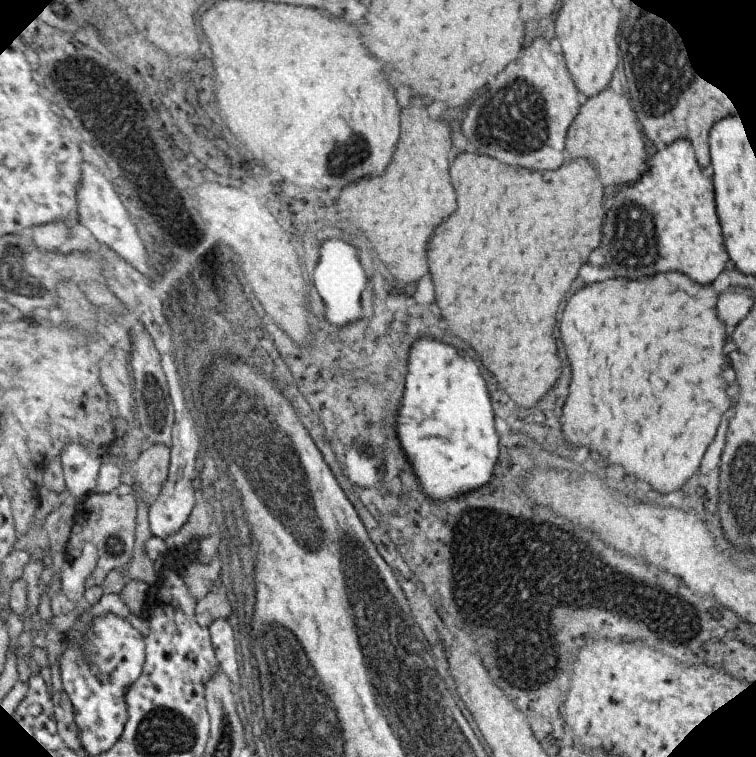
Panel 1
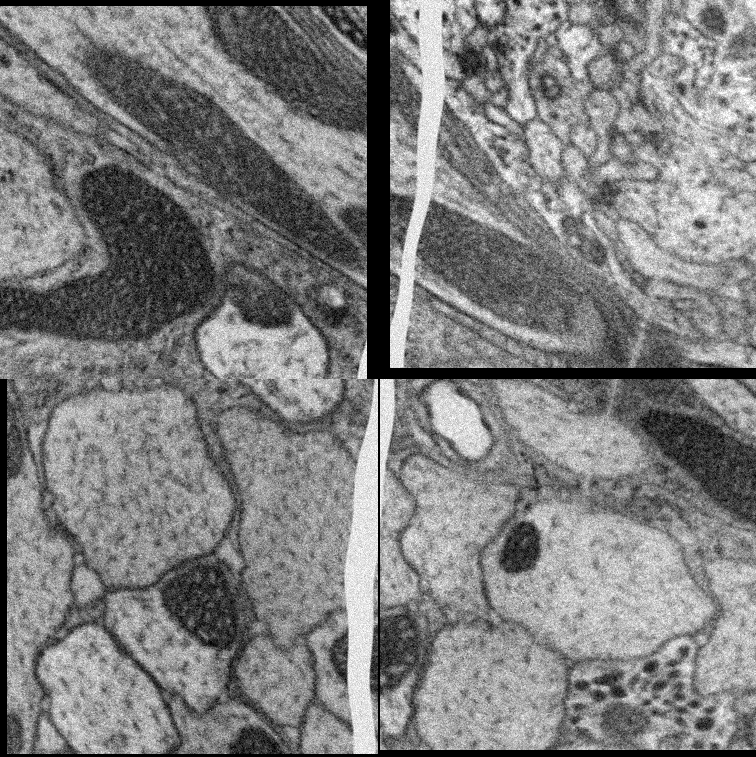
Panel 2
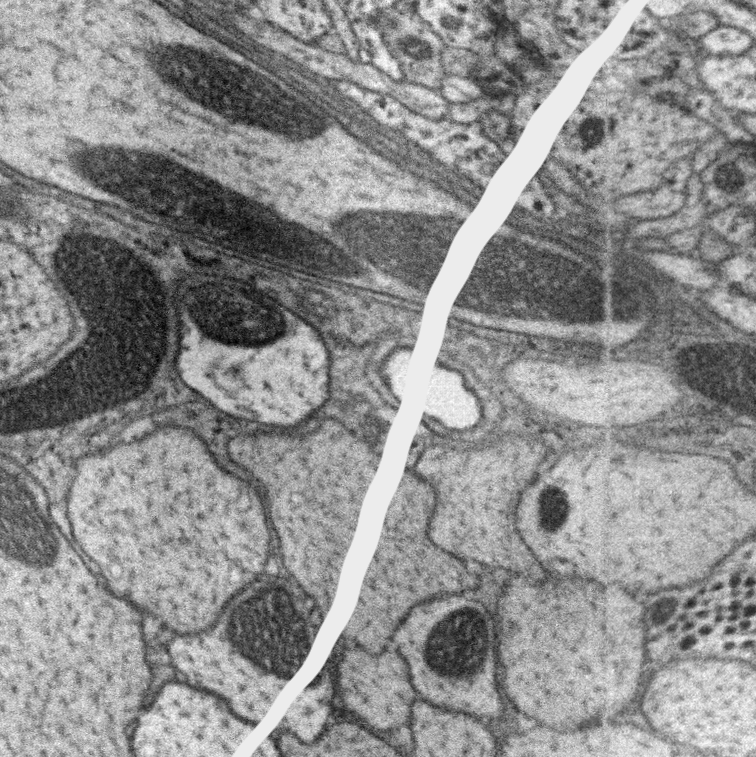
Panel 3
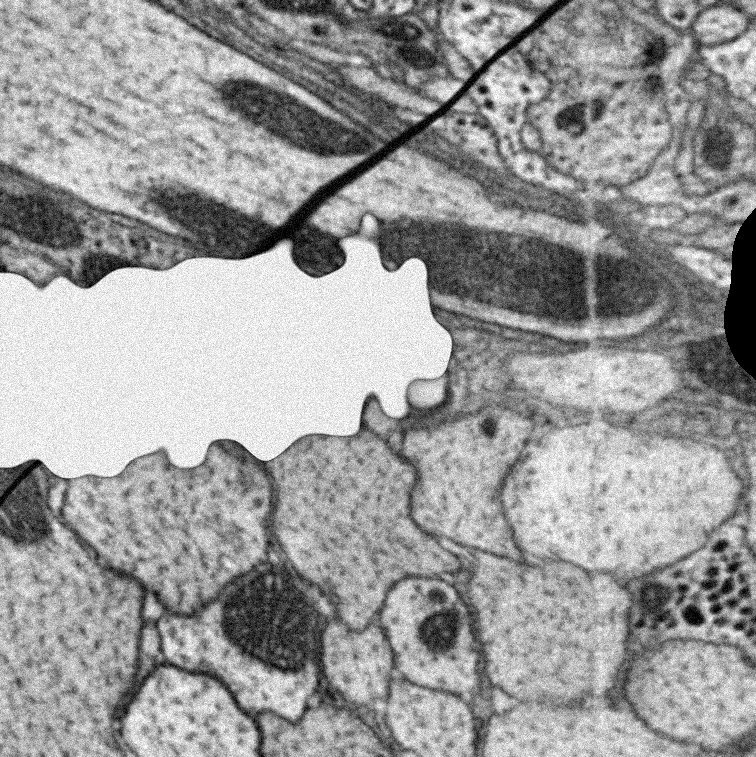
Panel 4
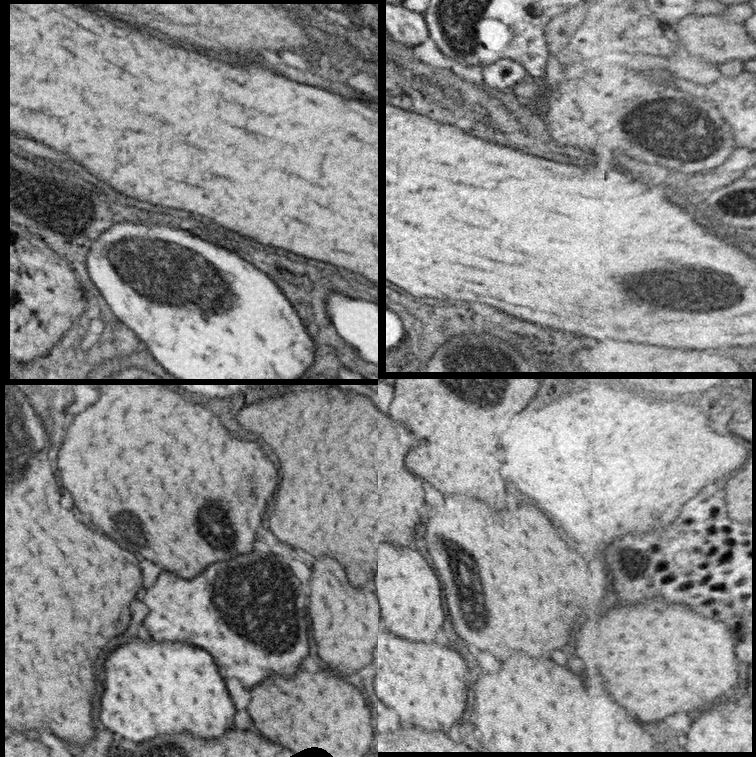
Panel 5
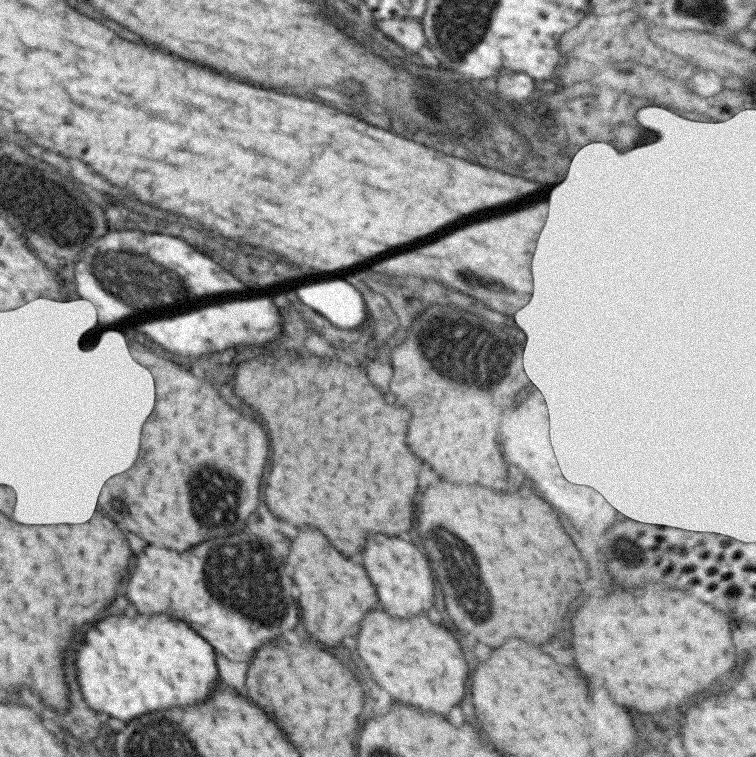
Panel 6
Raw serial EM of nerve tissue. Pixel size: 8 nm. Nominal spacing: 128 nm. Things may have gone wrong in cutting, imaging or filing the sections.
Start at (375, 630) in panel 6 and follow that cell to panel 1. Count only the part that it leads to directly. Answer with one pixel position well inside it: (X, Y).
(587, 25)

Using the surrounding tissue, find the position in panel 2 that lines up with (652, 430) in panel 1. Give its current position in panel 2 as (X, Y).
(103, 453)

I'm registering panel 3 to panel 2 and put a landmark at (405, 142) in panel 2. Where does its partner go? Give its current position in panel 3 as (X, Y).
(326, 151)

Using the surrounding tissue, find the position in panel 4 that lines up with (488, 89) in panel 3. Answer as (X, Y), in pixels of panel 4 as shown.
(497, 90)

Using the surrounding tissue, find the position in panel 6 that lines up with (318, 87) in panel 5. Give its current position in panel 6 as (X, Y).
(310, 89)

